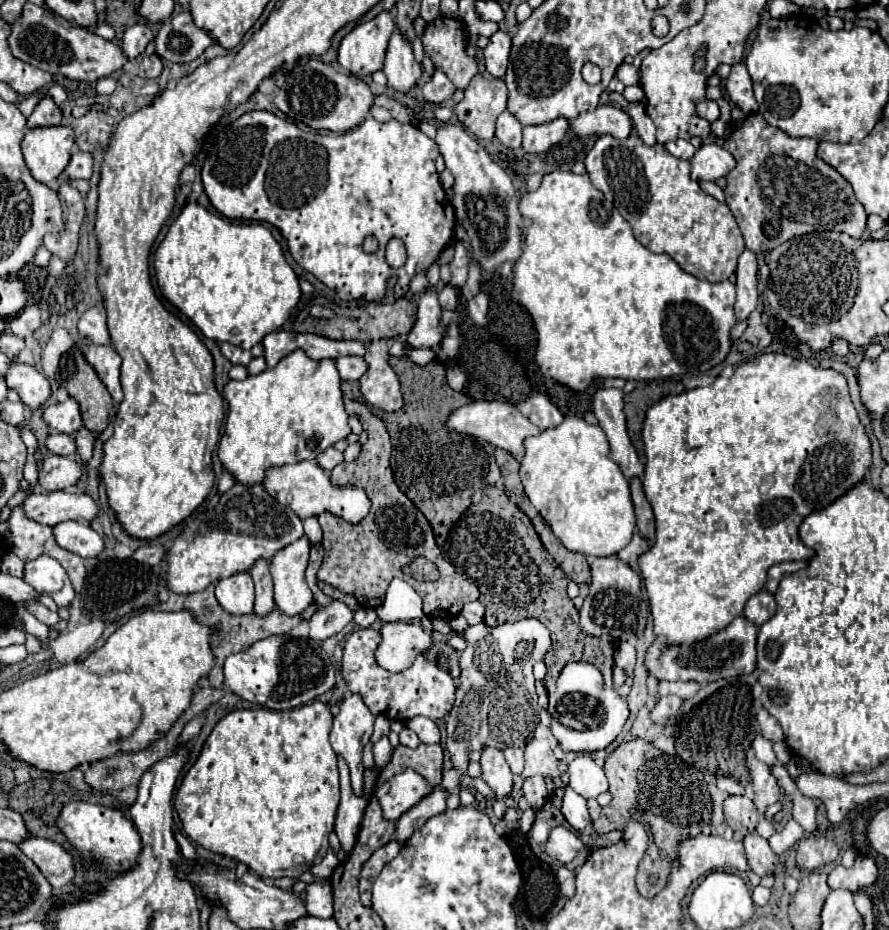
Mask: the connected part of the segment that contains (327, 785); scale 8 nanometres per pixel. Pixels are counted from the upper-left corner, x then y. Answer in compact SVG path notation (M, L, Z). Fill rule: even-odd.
M315 700L309 702L305 706L293 708L293 710L285 710L285 712L277 712L277 710L267 710L267 708L257 708L257 710L235 710L227 716L223 716L217 726L213 728L213 732L209 734L199 758L195 760L195 764L189 768L189 772L185 774L179 790L177 790L177 798L175 798L175 810L179 814L179 820L183 824L183 832L185 836L189 836L191 842L203 846L205 850L219 854L219 856L229 856L235 858L237 862L243 862L253 874L257 874L259 878L281 878L281 876L291 876L291 868L311 868L315 864L319 864L323 860L323 856L327 854L329 848L329 834L333 832L333 824L335 824L335 814L337 814L337 806L339 806L339 772L337 772L337 754L331 748L329 742L329 732L331 732L331 722L333 716L329 712L329 706Z

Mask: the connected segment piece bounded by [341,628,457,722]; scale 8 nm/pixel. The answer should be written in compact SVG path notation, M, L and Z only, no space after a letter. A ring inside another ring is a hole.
M359 628L349 636L343 648L343 666L341 666L341 674L347 682L347 688L351 692L357 692L375 716L383 714L385 718L399 722L407 722L413 716L427 716L431 720L445 718L453 708L457 690L451 674L431 664L425 656L417 656L413 666L409 666L407 670L391 674L379 668L373 658L379 640L381 634L373 628Z

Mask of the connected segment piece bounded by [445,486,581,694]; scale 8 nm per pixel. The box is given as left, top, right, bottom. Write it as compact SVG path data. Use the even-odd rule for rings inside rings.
M487 486L479 502L471 504L447 538L445 558L479 586L479 602L485 606L485 624L499 626L505 622L519 622L521 618L537 618L551 632L551 650L545 654L547 674L545 688L548 694L555 691L557 674L561 668L575 660L577 640L581 634L579 612L567 596L569 578L555 566L555 560L543 548L531 520L509 502L505 490Z

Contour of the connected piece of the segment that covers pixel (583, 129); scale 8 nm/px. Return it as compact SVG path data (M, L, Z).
M601 104L591 112L581 112L577 118L569 120L571 132L577 136L591 136L591 134L611 134L613 138L627 138L631 132L631 120L627 112L613 104Z

